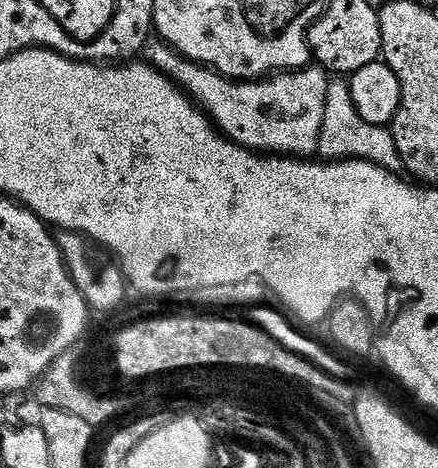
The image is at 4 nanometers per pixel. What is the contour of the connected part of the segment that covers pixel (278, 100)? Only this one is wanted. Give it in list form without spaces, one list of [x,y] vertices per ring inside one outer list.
[[[160,37],[145,42],[144,62],[152,64],[177,84],[194,103],[200,105],[213,120],[218,131],[232,143],[258,153],[282,157],[317,155],[319,133],[323,129],[323,113],[327,109],[330,72],[320,65],[302,67],[300,71],[274,73],[263,79],[238,81],[220,75],[212,67],[183,57]]]

